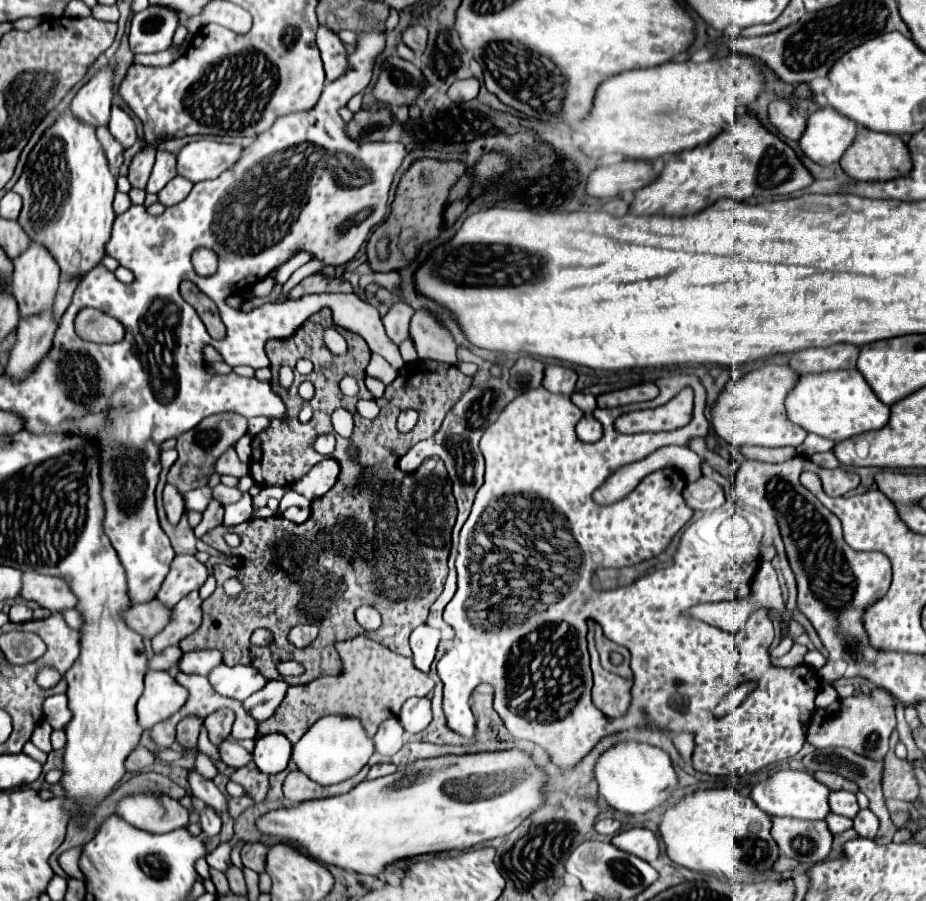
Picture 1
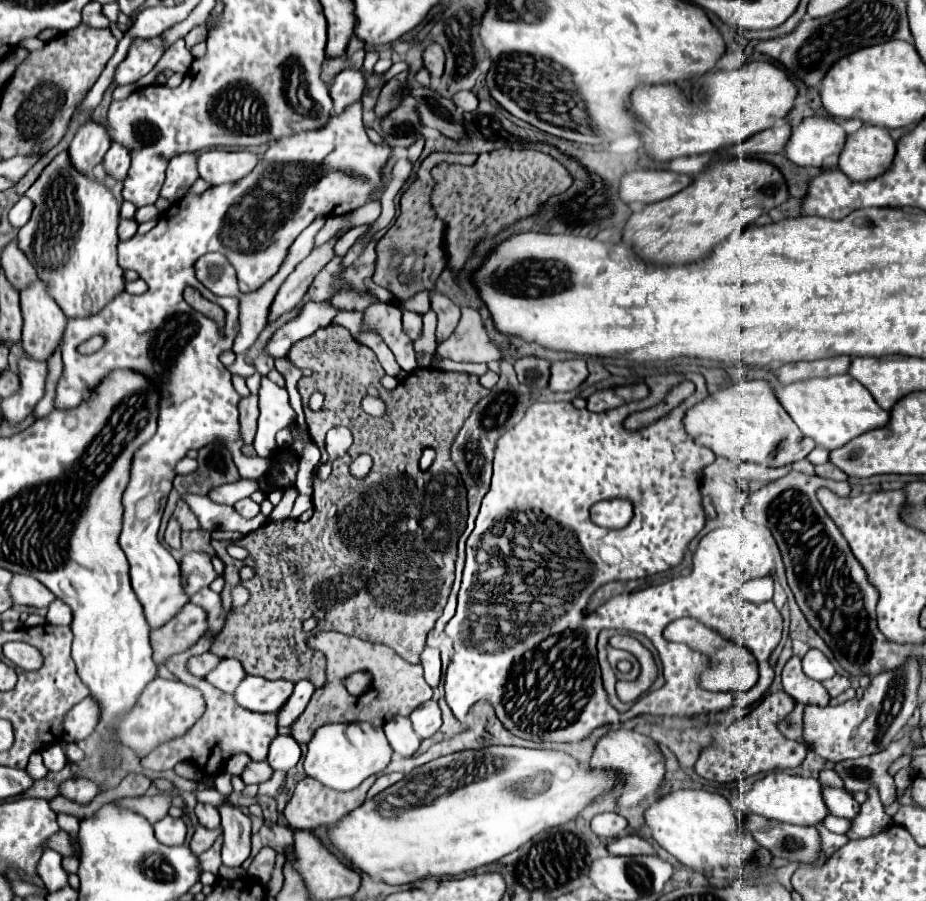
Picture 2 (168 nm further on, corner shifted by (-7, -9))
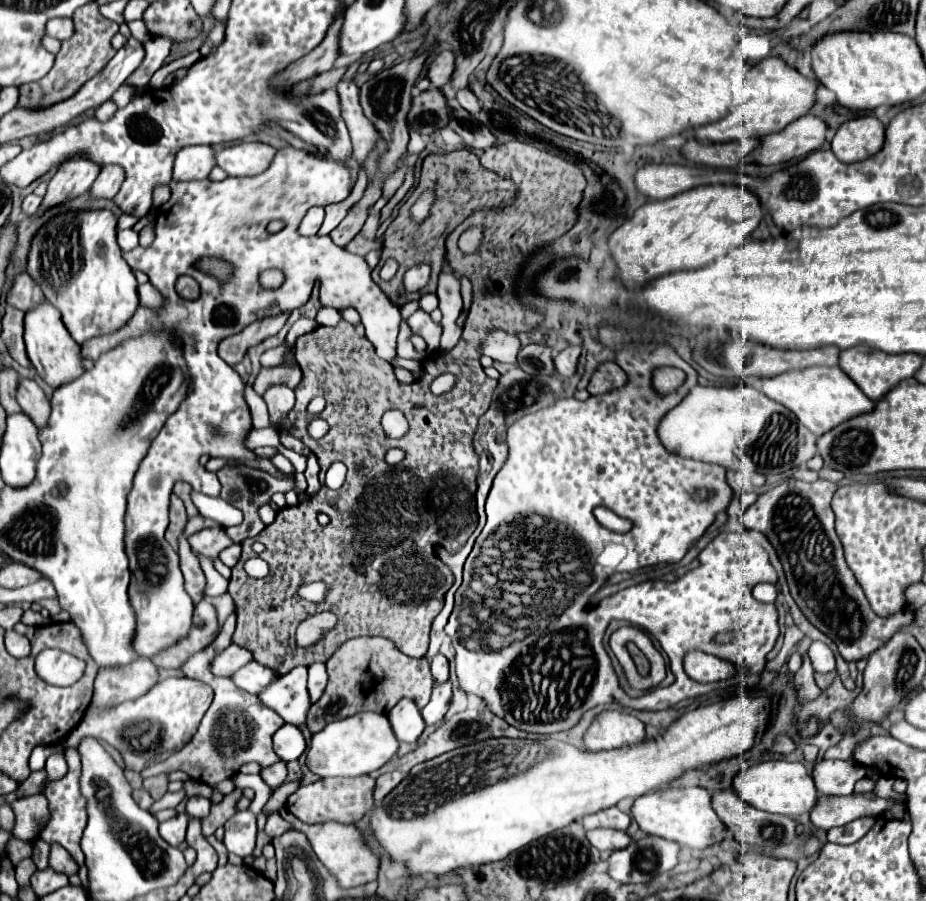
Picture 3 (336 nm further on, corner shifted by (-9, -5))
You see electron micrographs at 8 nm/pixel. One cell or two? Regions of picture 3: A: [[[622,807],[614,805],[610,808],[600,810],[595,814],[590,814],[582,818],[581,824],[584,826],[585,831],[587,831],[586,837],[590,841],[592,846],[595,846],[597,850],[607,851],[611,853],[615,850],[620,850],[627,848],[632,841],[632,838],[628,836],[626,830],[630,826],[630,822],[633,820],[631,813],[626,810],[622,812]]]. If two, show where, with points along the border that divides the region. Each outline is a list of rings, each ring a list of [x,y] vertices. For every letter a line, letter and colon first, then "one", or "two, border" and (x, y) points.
A: two, border (587, 831), (595, 827), (607, 827), (625, 831)

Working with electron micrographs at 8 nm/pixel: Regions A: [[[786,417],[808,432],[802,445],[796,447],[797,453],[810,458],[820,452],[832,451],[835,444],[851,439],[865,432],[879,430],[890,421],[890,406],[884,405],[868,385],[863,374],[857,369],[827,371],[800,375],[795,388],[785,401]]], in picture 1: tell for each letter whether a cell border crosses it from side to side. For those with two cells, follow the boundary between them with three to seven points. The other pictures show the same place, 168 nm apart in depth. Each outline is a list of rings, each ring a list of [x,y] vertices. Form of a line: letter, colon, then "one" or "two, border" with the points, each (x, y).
A: two, border (808, 433), (814, 432), (832, 439), (836, 443)

